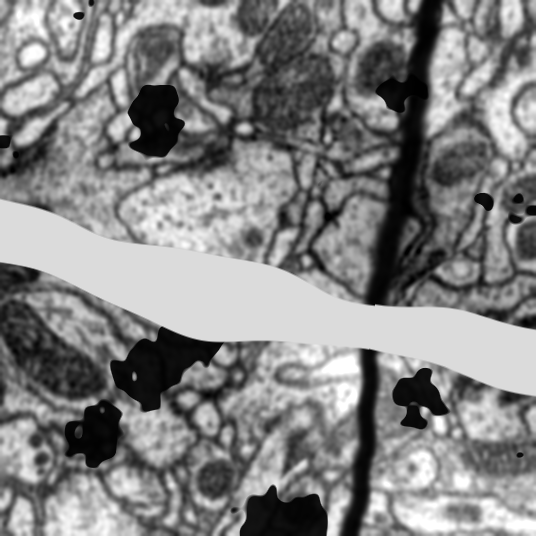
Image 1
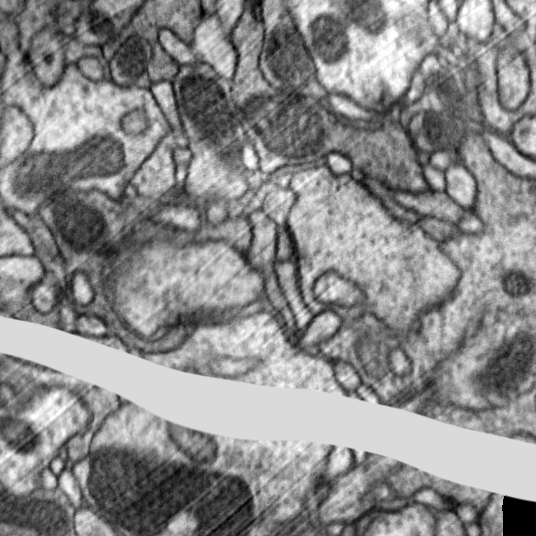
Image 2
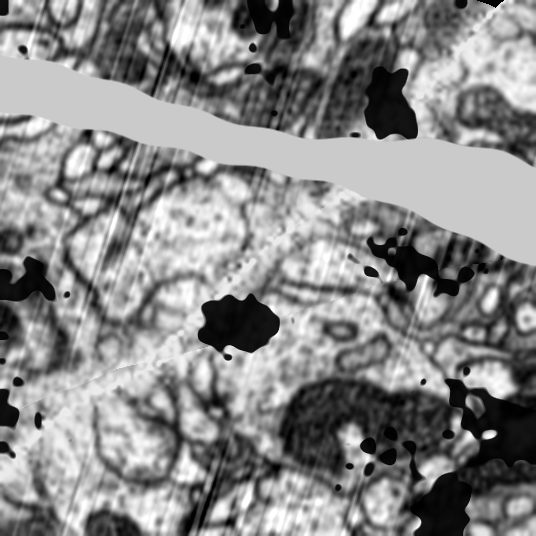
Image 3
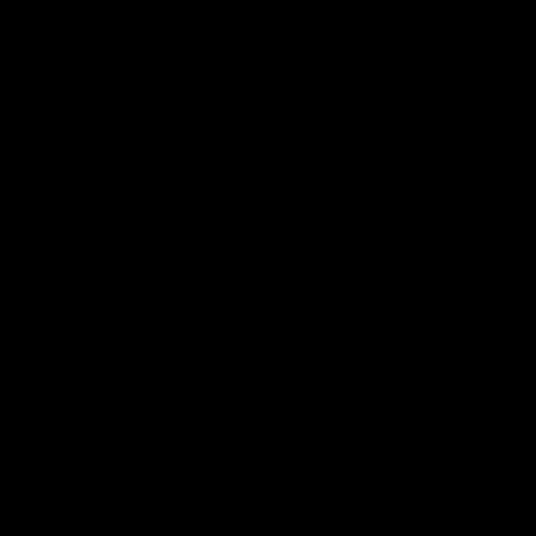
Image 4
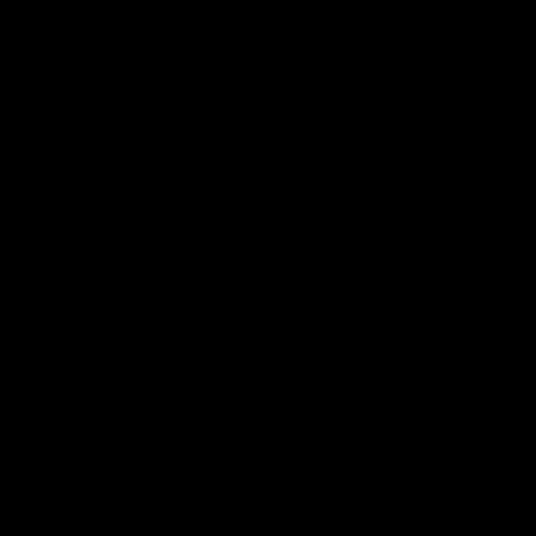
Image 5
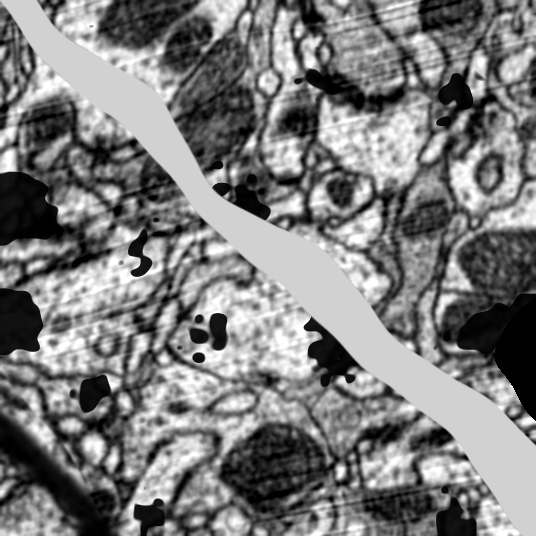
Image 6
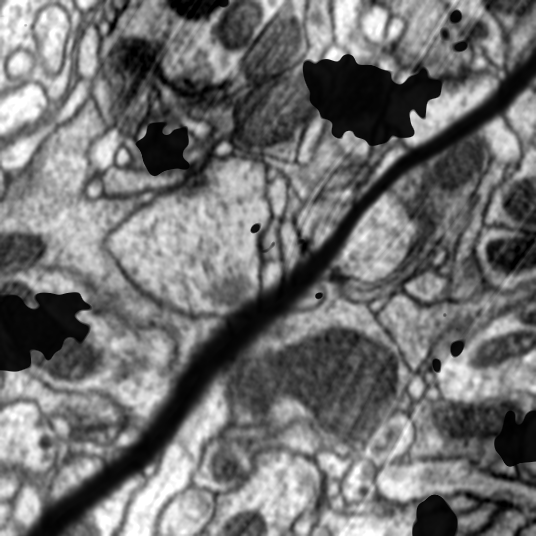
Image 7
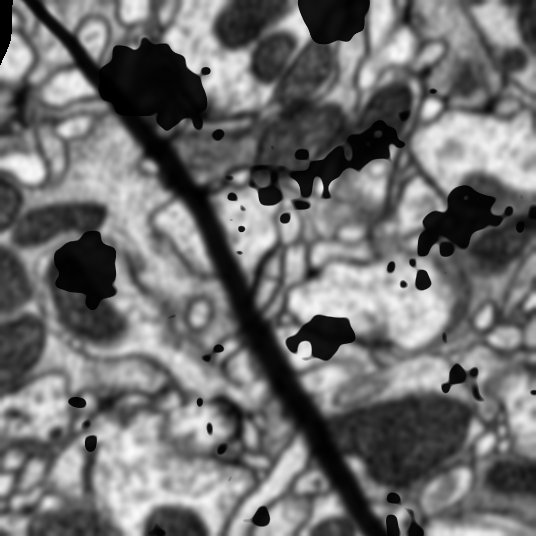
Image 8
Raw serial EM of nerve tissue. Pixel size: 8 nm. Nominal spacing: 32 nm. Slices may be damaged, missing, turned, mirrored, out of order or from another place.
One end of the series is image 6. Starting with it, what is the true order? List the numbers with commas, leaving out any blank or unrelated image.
6, 1, 7, 8, 2, 3

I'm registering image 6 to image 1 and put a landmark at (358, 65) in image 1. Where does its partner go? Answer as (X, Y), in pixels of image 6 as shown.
(276, 107)

